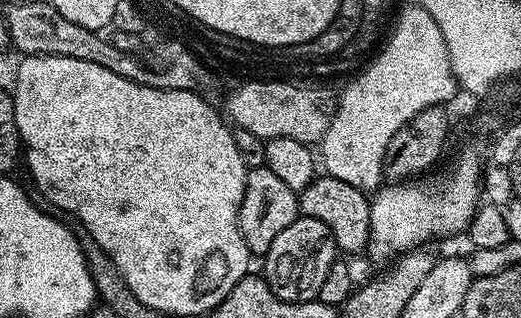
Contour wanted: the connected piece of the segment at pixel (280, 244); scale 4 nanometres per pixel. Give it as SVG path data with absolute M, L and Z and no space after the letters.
M296 218L267 250L262 259L262 277L267 279L269 288L286 302L313 302L318 299L319 289L325 281L325 272L337 260L337 243L331 230L316 218Z

